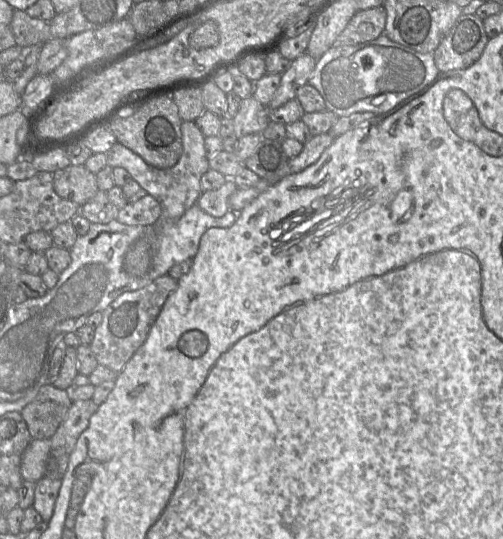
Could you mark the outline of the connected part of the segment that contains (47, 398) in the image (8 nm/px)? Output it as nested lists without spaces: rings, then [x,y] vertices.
[[[53,384],[42,386],[37,396],[21,411],[32,439],[50,439],[65,419],[71,404],[69,390],[59,389]]]

